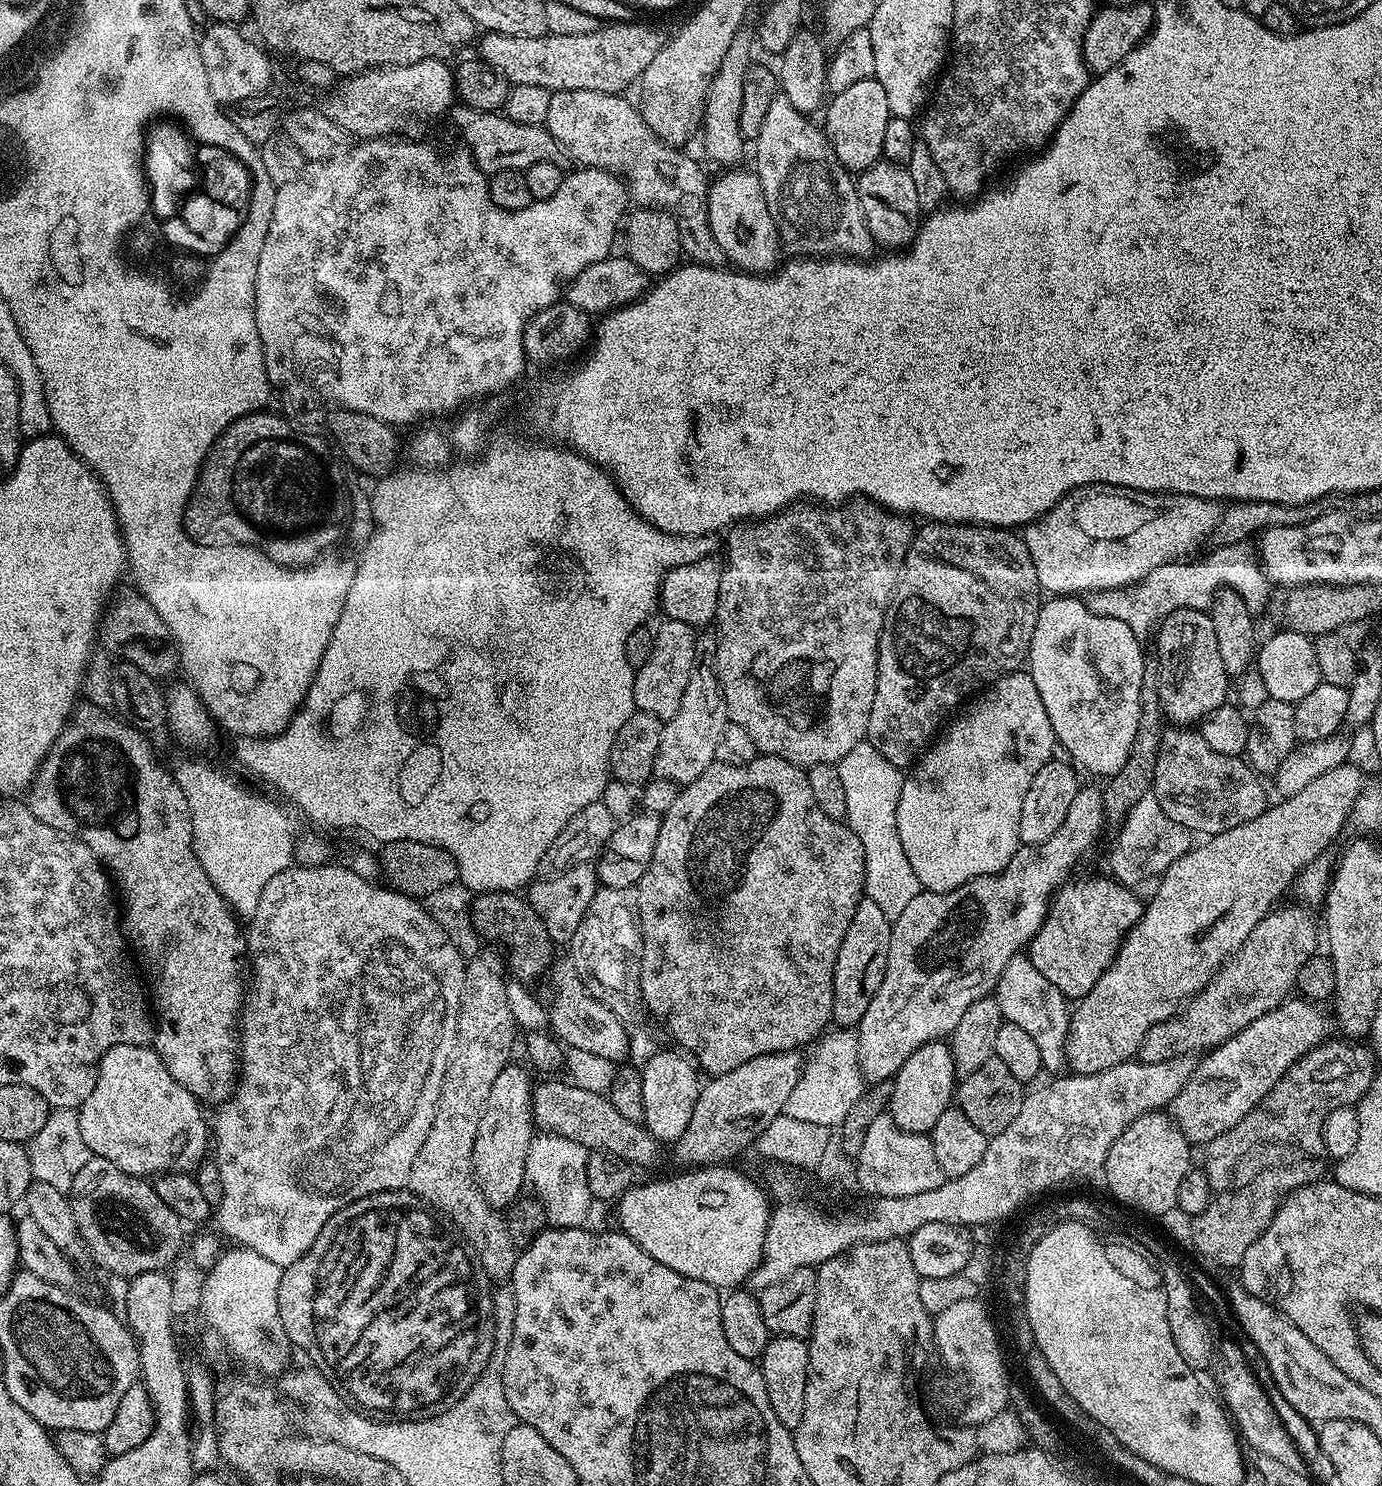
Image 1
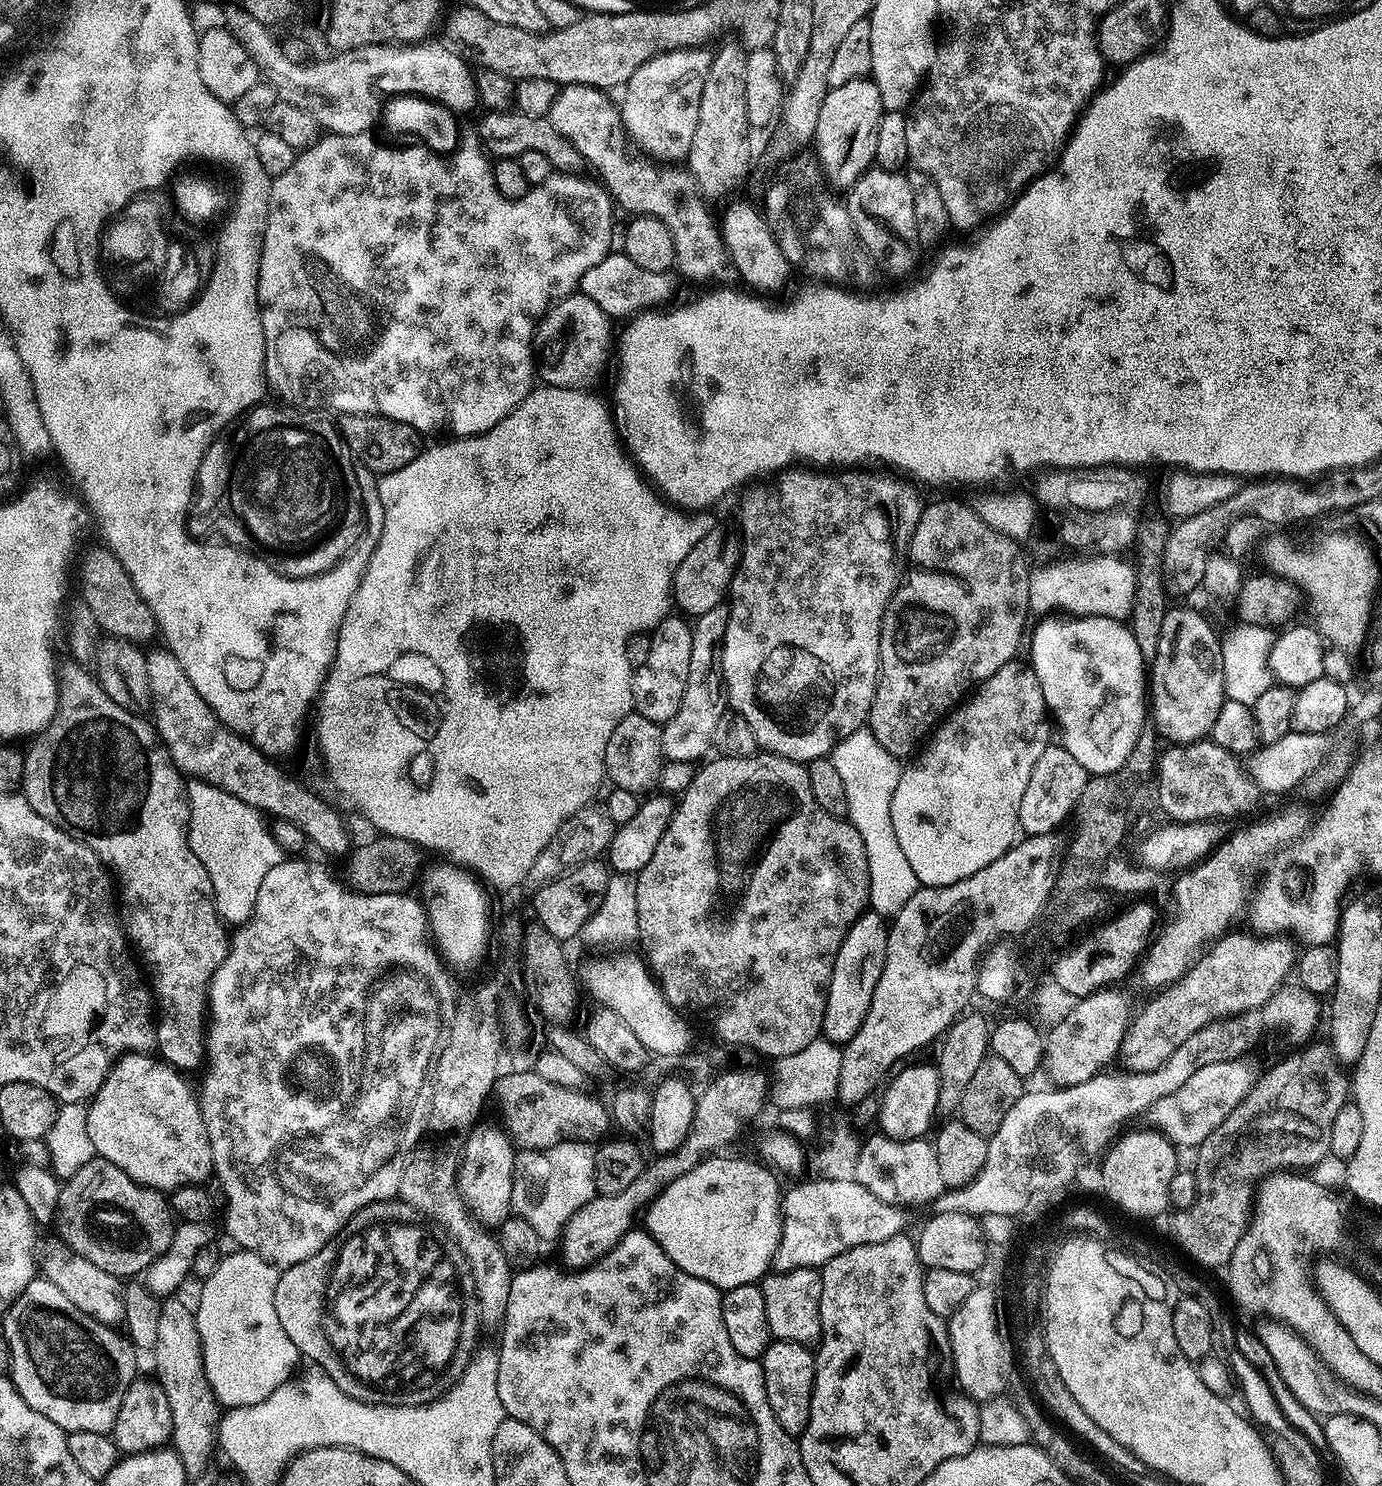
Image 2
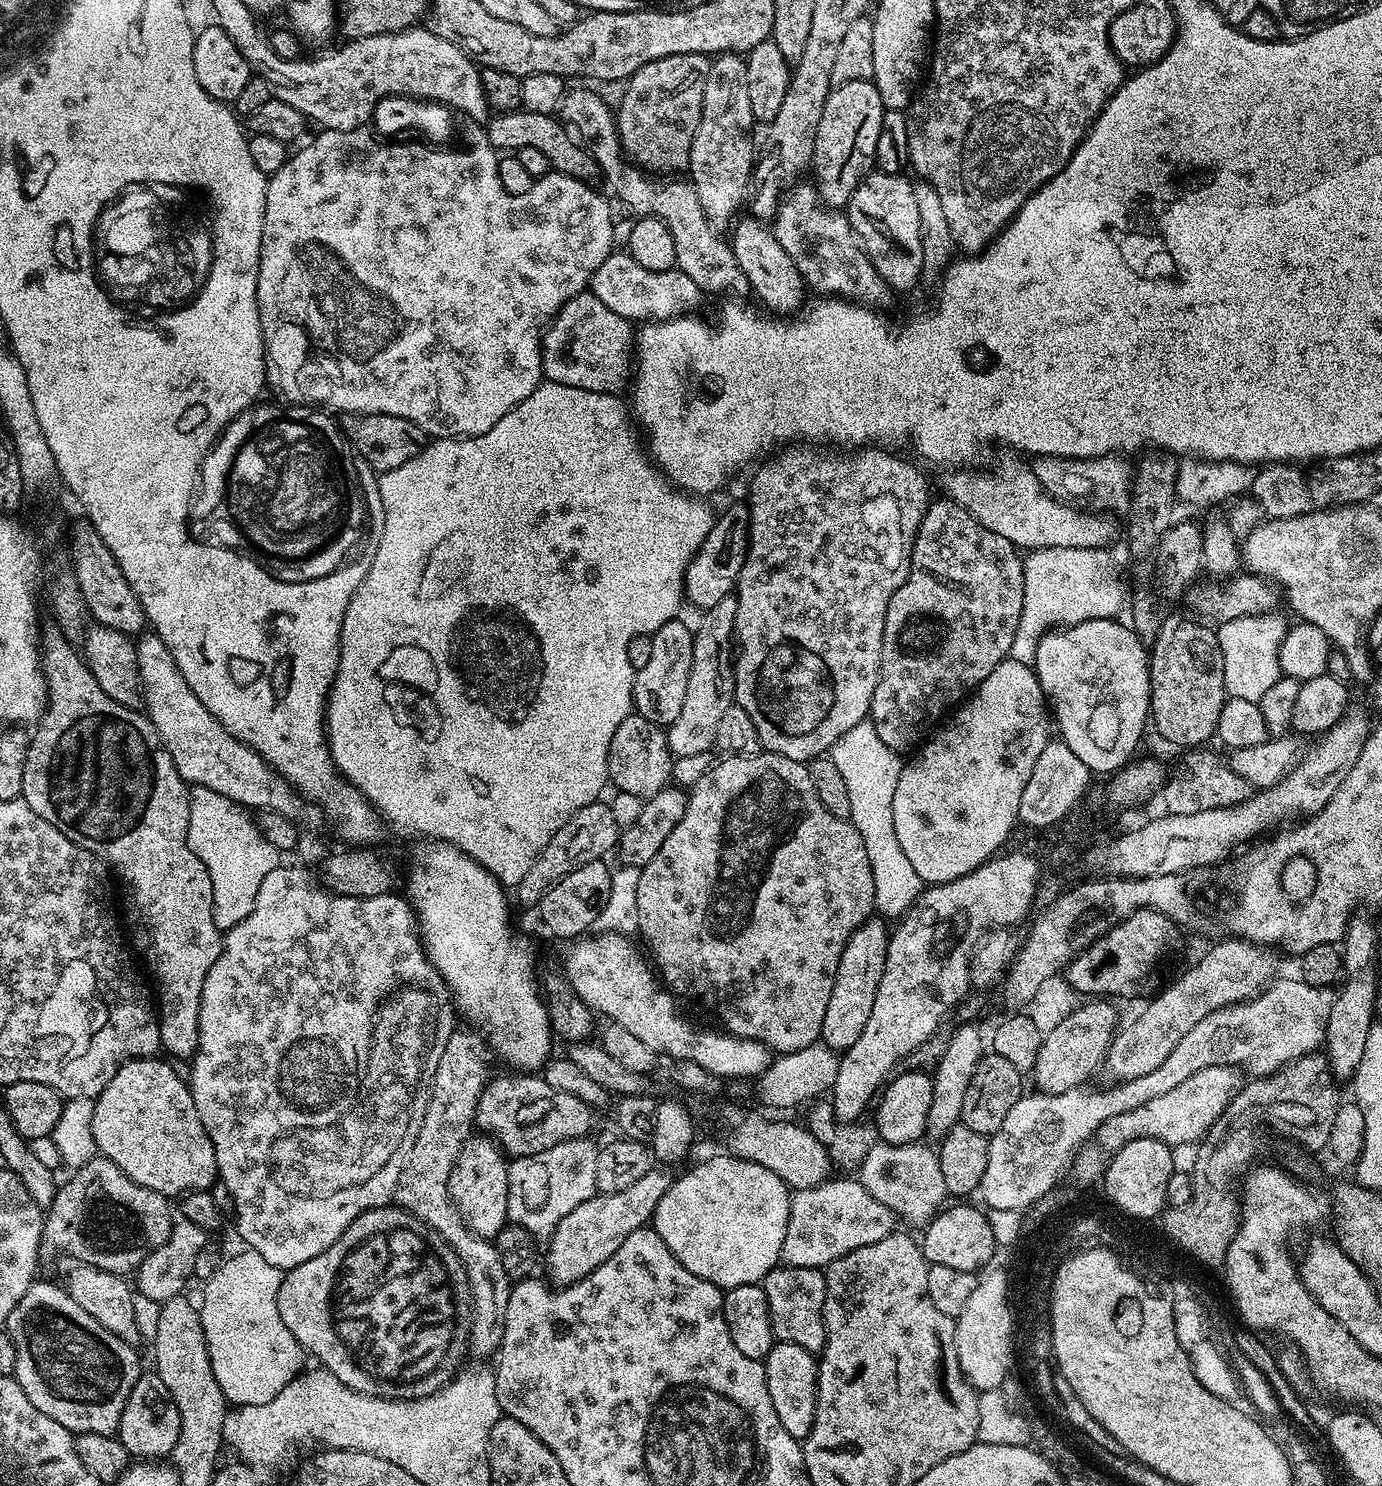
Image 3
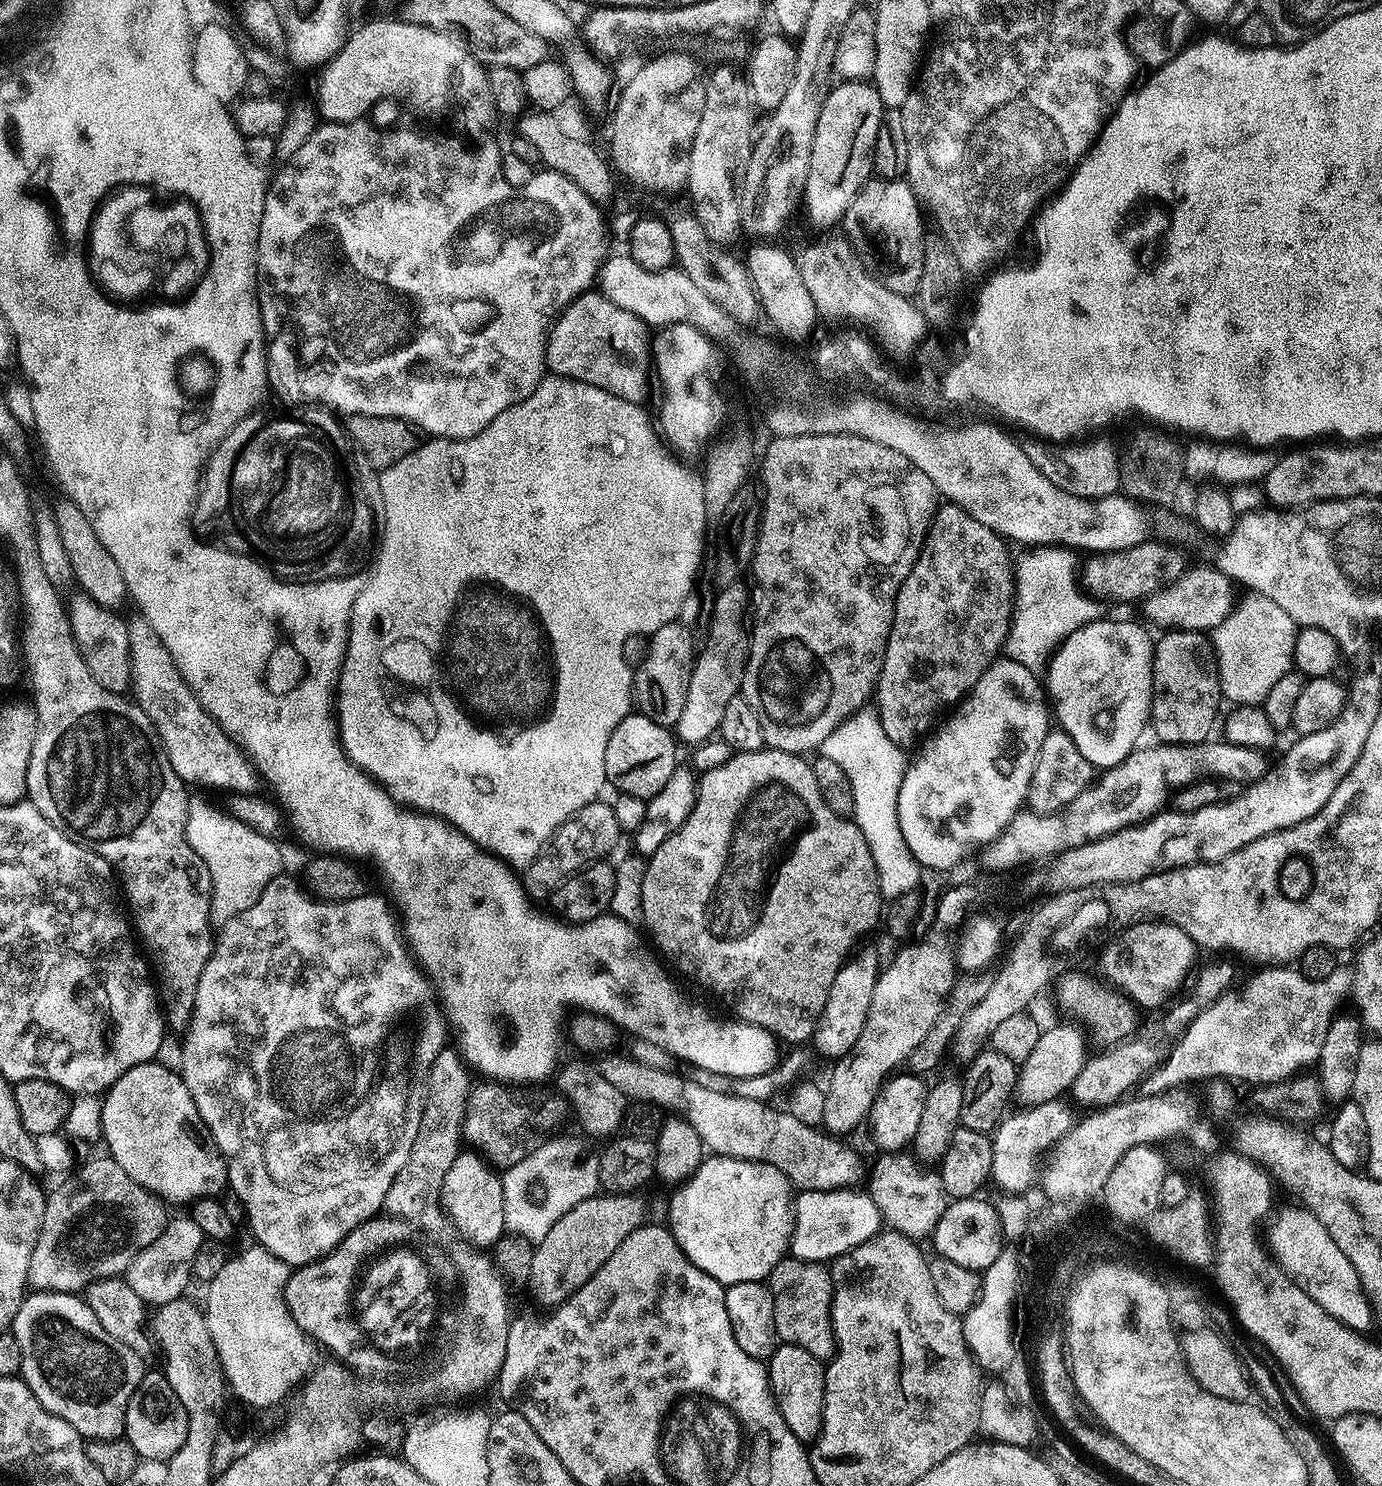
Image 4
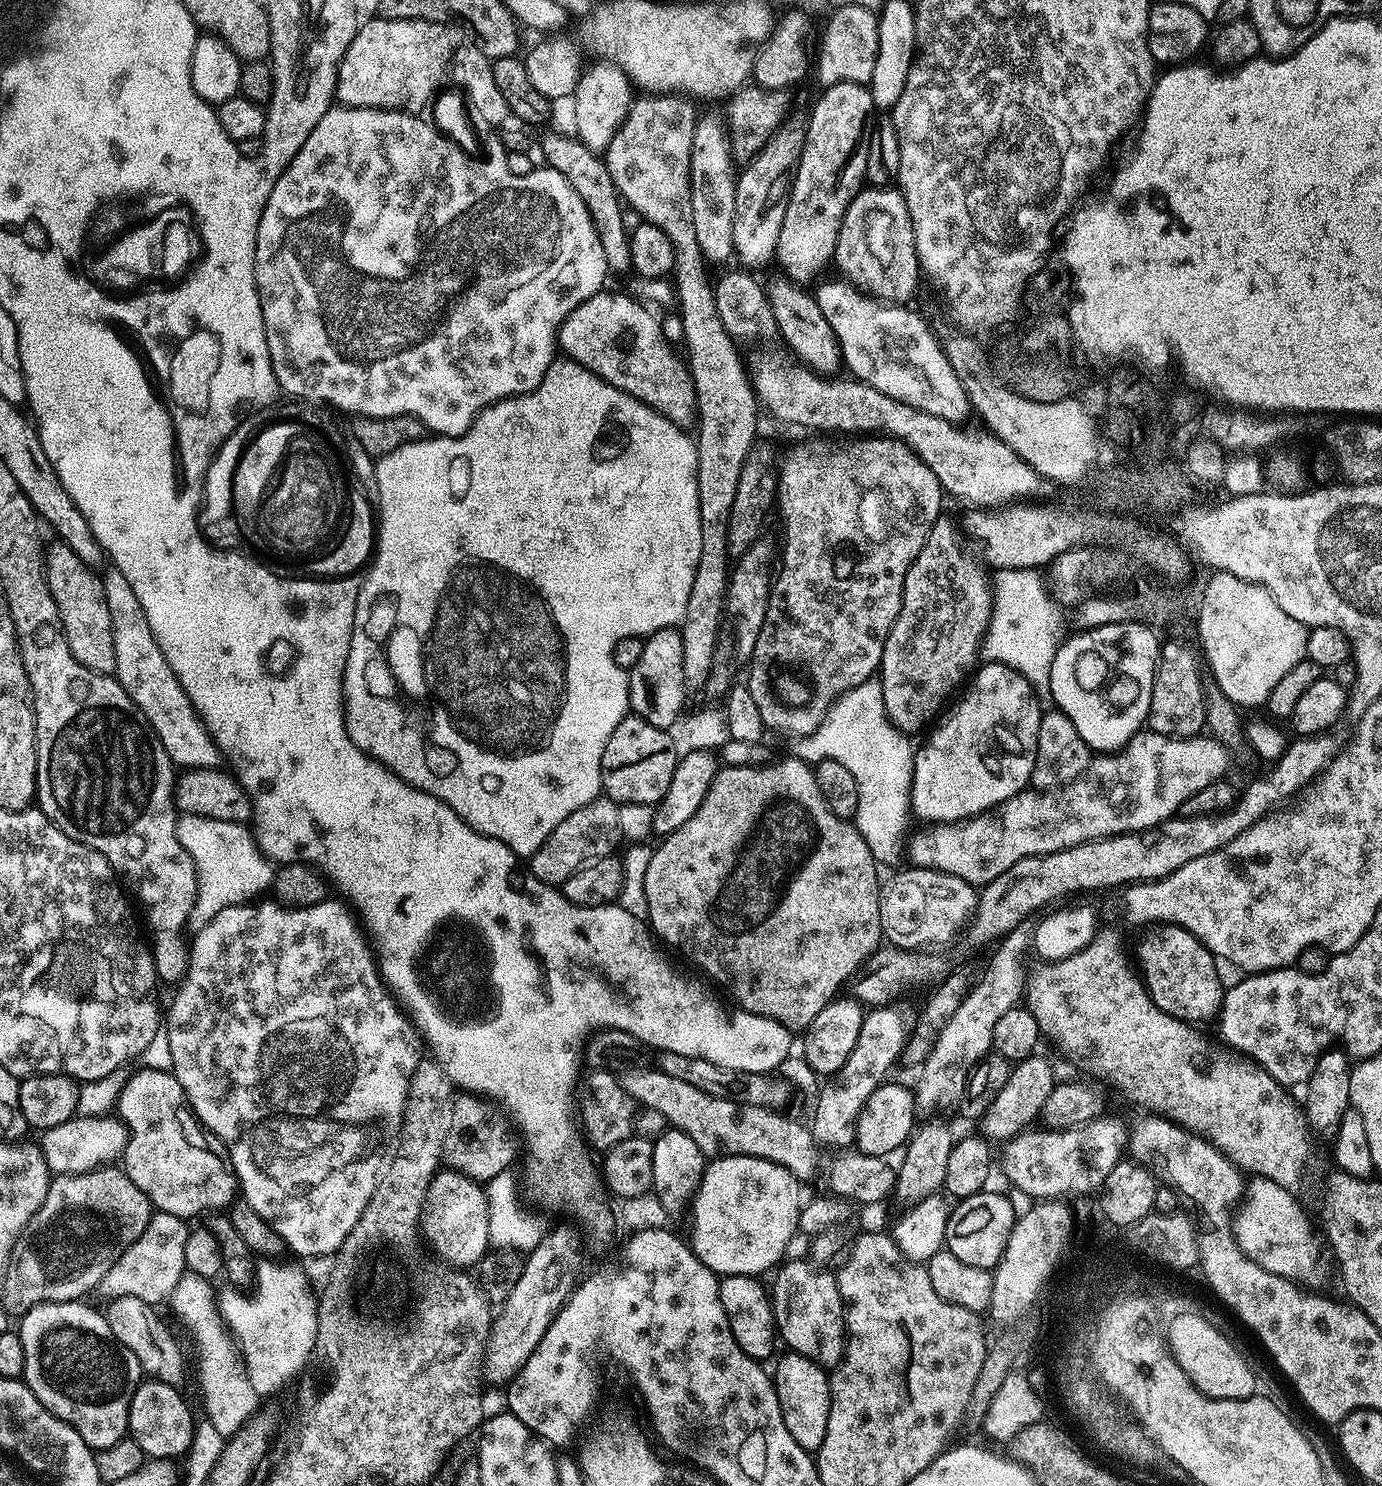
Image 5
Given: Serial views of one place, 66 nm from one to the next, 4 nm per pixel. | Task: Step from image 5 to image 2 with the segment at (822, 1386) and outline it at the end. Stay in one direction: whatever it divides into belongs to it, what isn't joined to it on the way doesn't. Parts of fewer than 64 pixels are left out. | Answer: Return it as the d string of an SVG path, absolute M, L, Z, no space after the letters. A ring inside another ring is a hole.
M772 1340L759 1361L764 1371L766 1398L770 1402L770 1410L774 1410L774 1418L778 1418L778 1426L782 1426L786 1434L799 1438L810 1422L810 1402L816 1373L813 1349L798 1342Z

